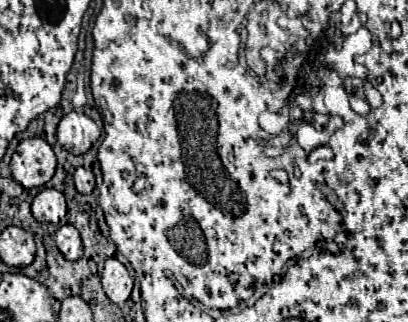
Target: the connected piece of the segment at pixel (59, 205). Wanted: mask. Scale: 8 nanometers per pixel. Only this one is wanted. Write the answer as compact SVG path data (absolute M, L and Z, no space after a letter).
M43 188L35 198L33 198L33 216L37 222L51 222L51 224L65 224L67 222L67 206L65 206L65 196L55 190L55 188Z

